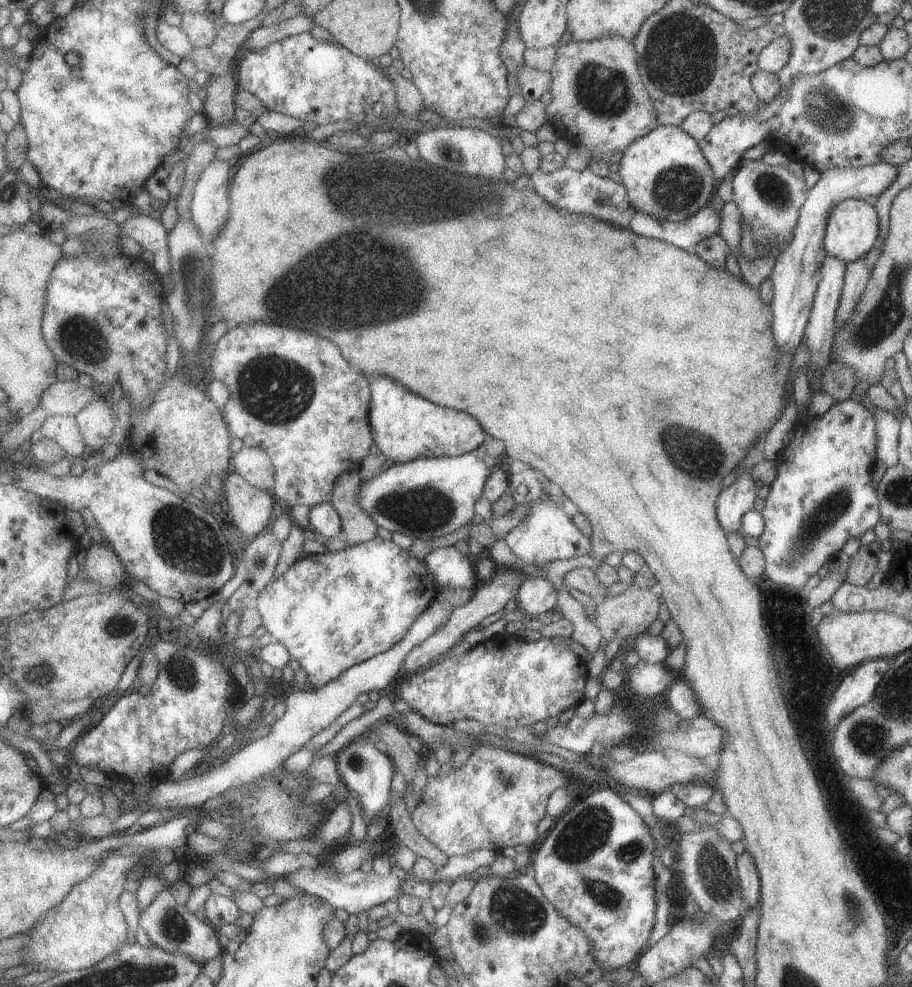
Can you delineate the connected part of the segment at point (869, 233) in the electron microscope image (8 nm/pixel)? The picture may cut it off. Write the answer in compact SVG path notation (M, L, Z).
M846 199L839 202L830 212L826 225L824 248L827 254L843 260L845 263L866 257L872 246L879 240L879 222L880 216L871 200Z

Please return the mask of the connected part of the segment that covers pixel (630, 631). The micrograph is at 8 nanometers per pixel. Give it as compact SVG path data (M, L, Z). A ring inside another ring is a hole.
M630 585L628 590L616 596L604 597L598 601L597 608L592 612L596 618L595 625L600 629L602 638L608 642L616 638L626 638L627 636L640 636L646 634L648 627L660 614L659 597L646 587Z

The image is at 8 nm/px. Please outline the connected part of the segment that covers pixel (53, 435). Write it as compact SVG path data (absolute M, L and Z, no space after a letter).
M50 415L42 430L44 436L56 440L64 446L68 455L76 459L86 457L87 440L82 432L77 416Z

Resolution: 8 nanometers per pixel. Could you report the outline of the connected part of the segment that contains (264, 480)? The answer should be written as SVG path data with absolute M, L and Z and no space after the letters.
M245 446L233 456L233 466L256 488L274 492L277 485L277 468L268 450Z

